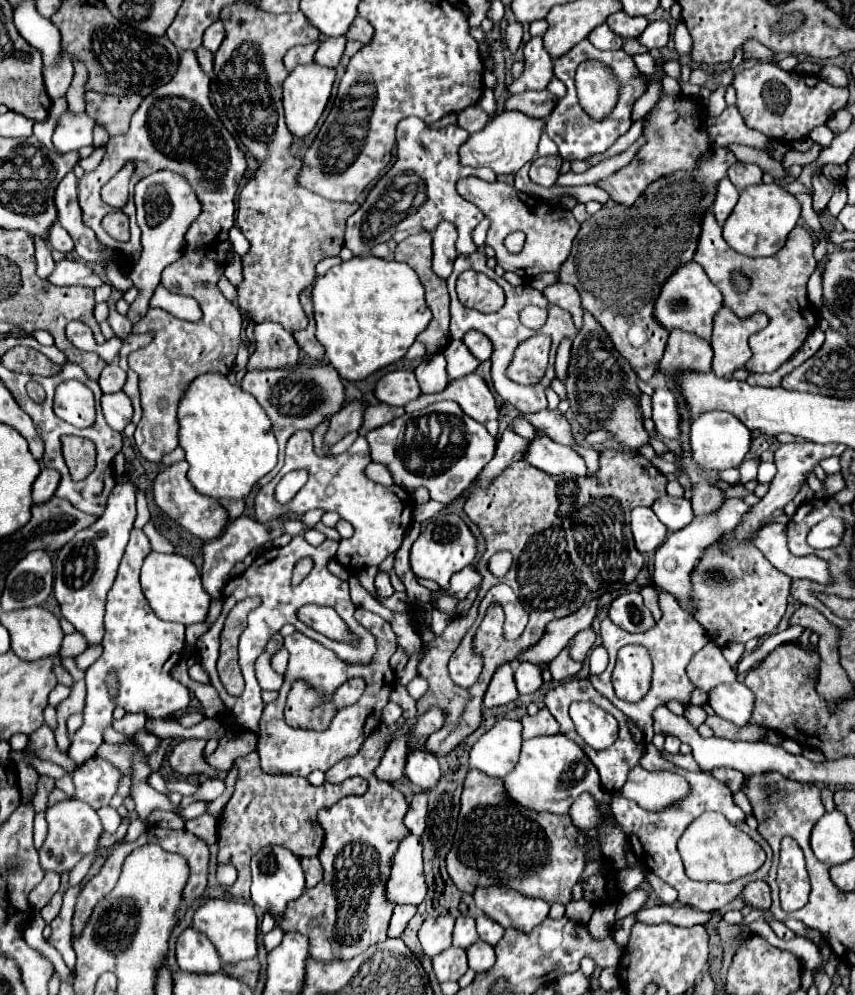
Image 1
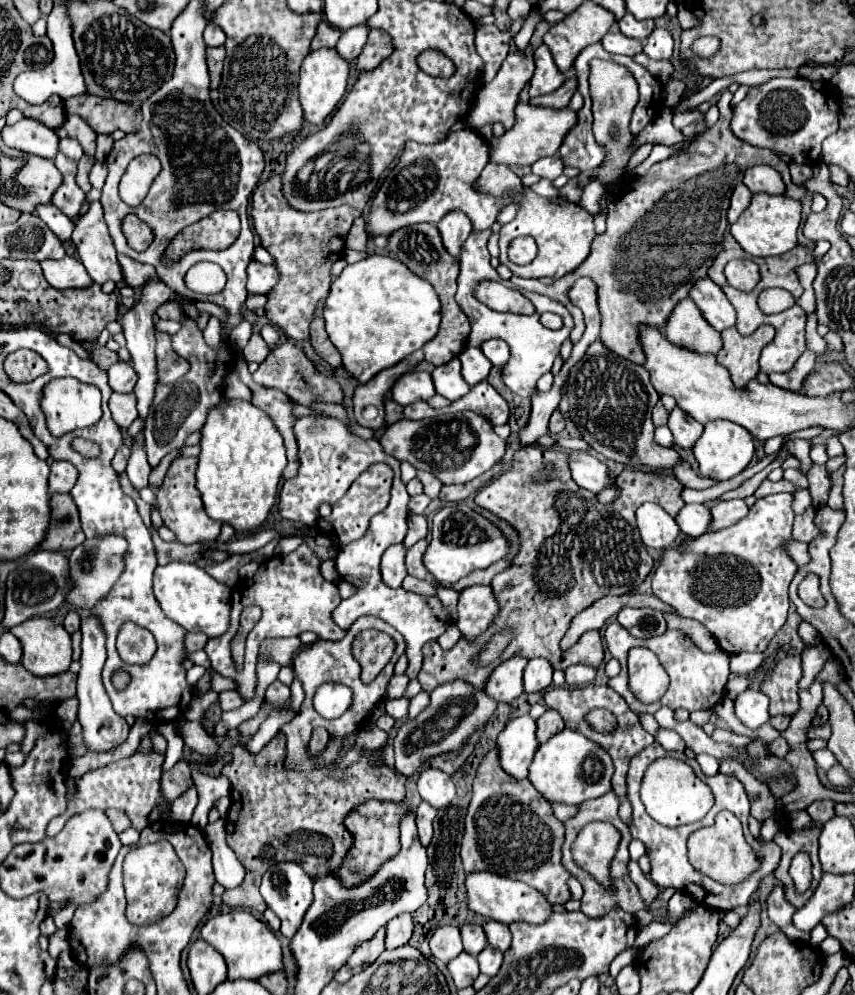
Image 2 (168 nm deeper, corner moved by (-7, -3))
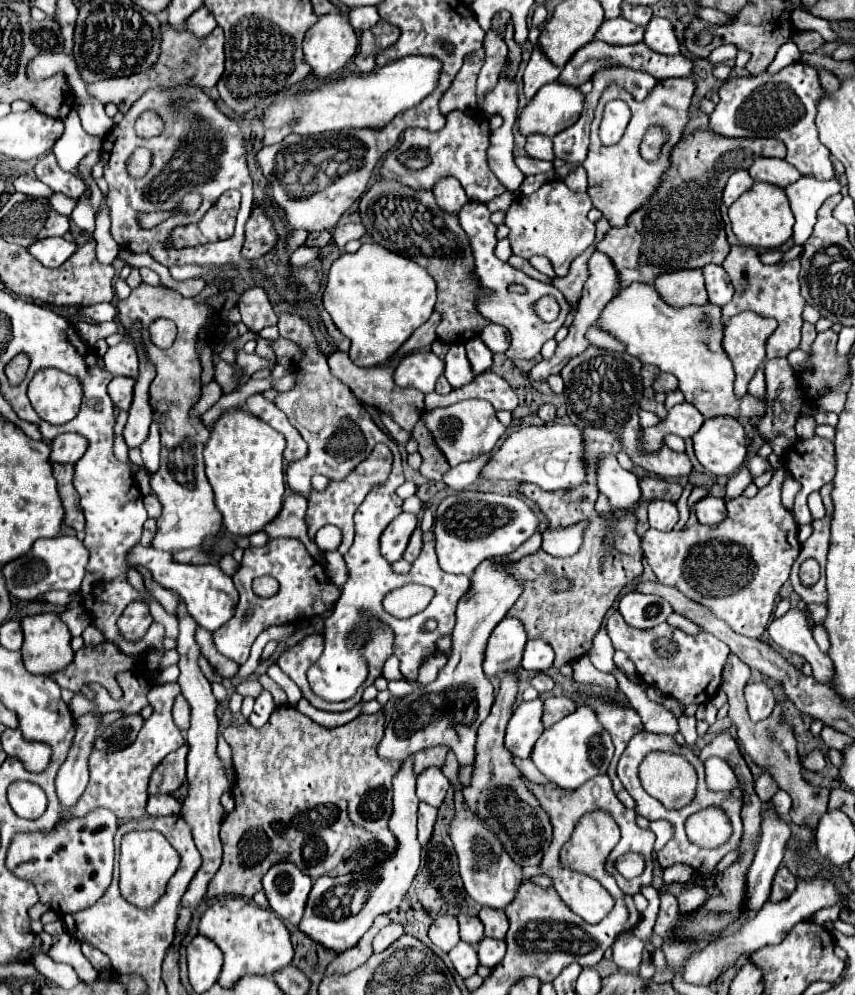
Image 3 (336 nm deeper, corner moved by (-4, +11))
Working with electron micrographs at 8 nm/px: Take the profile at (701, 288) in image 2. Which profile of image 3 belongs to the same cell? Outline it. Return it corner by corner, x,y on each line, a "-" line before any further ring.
707,264
707,266
703,266
703,274
705,274
705,286
709,292
709,300
713,304
725,306
733,298
733,286
731,286
731,280
727,278
727,272
723,270
723,266

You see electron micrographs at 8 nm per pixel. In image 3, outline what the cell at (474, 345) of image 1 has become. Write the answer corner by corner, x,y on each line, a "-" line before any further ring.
489,324
483,328
483,332
479,334
481,340
487,344
489,350
493,352
505,352
509,348
509,334
503,326
499,324

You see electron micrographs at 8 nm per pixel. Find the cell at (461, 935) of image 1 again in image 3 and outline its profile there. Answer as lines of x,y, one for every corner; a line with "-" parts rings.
461,914
459,916
459,930
461,930
461,940
471,946
477,946
483,938
483,924
477,916

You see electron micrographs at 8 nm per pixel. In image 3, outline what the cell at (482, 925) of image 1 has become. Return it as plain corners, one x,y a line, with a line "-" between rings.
481,908
479,918
485,926
485,936
489,938
505,938
507,930
509,930
509,922
503,910
495,910
495,908

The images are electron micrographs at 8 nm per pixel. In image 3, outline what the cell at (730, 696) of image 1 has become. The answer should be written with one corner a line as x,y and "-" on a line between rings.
749,682
745,686
745,700
747,700
749,714
751,714
753,722
767,718
775,708
775,696
773,696
771,688
763,682
759,682
759,684

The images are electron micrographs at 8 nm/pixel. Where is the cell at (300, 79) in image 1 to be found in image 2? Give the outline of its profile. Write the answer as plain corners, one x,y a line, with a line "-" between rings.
320,48
318,52
310,52
300,68
300,84
298,84
298,98
304,110
304,120
320,126
326,116
336,108
336,104
342,100
344,92
346,92
346,84
348,84
348,62
342,60
336,50
328,50
328,48

